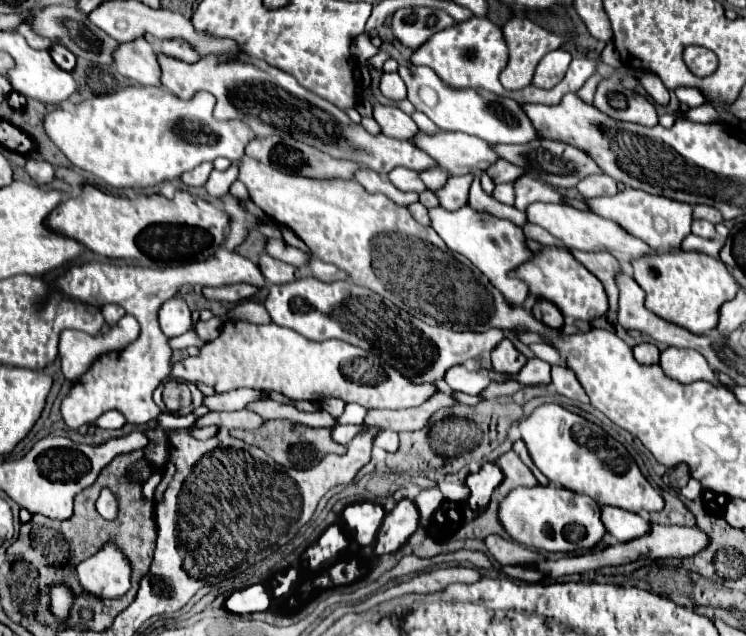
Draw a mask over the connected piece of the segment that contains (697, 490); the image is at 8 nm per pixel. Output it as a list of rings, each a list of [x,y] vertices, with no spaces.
[[[691,477],[687,485],[684,485],[684,487],[678,489],[678,493],[687,499],[696,499],[696,497],[702,496],[703,488],[698,480]]]

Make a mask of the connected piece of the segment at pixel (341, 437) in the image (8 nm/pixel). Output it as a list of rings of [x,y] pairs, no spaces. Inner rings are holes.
[[[336,425],[332,427],[332,439],[340,445],[346,445],[352,441],[354,435],[358,435],[358,425]]]

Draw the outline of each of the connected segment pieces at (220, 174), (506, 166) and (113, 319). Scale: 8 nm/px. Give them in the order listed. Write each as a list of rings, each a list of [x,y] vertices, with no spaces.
[[[232,165],[230,169],[226,171],[212,171],[208,183],[206,183],[206,191],[212,195],[212,197],[222,197],[228,193],[230,185],[238,179],[238,173],[236,173],[236,165]]]
[[[500,159],[486,170],[495,184],[514,182],[525,173],[524,169]]]
[[[106,305],[106,307],[102,307],[102,315],[104,315],[108,325],[116,325],[120,321],[120,317],[126,315],[126,311],[118,305]]]

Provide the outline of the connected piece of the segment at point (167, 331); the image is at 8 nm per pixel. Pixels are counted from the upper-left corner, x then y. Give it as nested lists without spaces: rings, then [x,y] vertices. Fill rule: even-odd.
[[[172,297],[162,303],[162,307],[158,309],[158,319],[166,337],[178,337],[190,331],[192,325],[190,309],[182,297]]]

